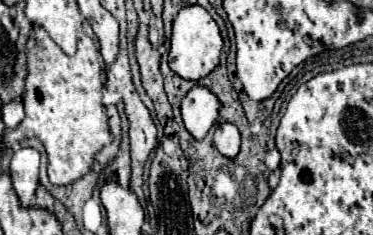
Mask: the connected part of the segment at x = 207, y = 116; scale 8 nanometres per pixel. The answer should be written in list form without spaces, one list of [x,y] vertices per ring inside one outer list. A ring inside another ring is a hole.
[[[204,86],[192,88],[182,100],[182,120],[192,138],[202,140],[218,118],[218,98]]]

